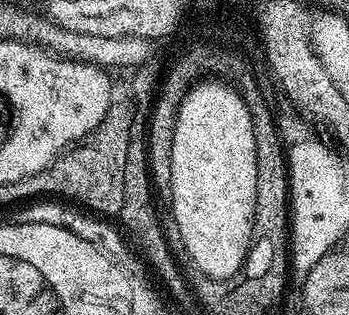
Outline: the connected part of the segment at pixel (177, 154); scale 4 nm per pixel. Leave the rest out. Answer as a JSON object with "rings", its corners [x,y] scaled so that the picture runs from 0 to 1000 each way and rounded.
{"rings":[[[567,254],[544,279],[521,314],[519,340],[510,352],[507,390],[499,403],[499,467],[490,483],[490,568],[481,597],[496,600],[496,702],[507,711],[507,727],[519,737],[519,765],[530,775],[530,790],[542,800],[547,825],[564,838],[564,867],[590,879],[607,879],[613,892],[656,892],[705,851],[702,813],[713,803],[713,775],[731,756],[728,695],[731,651],[736,625],[736,416],[719,352],[716,324],[691,311],[691,295],[679,283],[665,283],[645,257],[585,257]]]}

